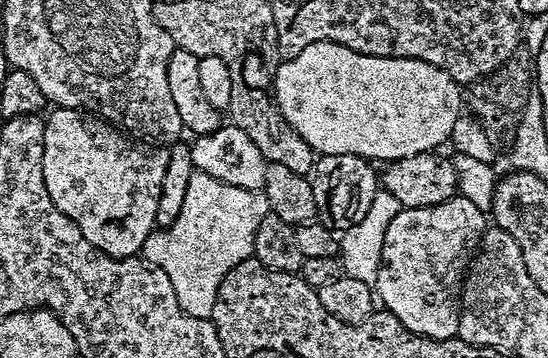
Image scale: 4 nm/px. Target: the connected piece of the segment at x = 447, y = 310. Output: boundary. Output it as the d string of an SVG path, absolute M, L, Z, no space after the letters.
M462 196L429 208L400 208L385 232L381 268L373 287L382 309L397 316L414 334L438 339L456 337L463 276L488 228L484 210Z

